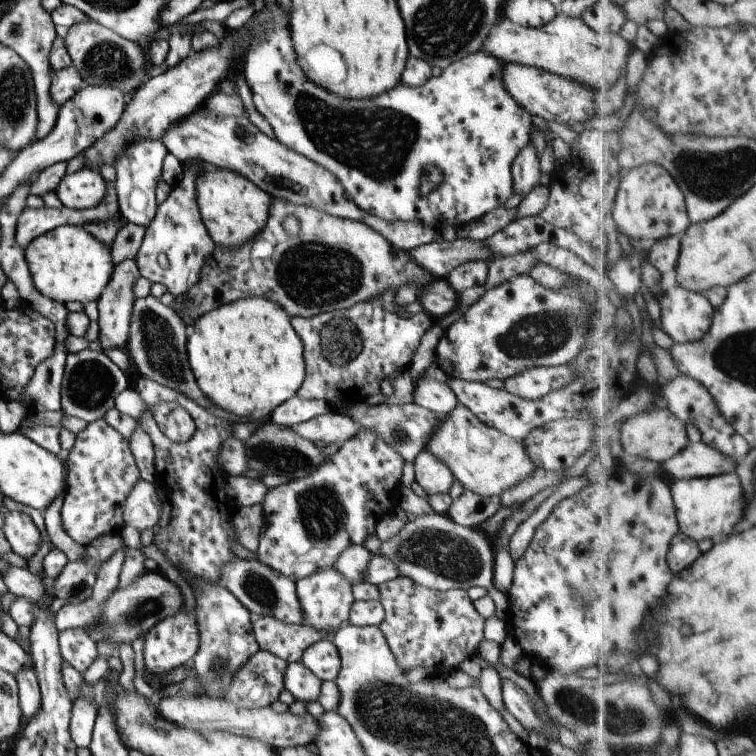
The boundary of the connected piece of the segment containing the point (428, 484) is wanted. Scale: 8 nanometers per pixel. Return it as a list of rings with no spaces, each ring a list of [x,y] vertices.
[[[428,449],[422,450],[413,461],[416,480],[428,499],[436,494],[449,494],[455,479],[444,461],[439,460]]]

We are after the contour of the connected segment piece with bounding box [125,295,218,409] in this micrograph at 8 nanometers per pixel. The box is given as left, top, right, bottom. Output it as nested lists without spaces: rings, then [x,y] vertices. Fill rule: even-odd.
[[[153,295],[136,299],[125,351],[134,362],[133,368],[138,369],[142,377],[154,380],[172,390],[181,391],[201,408],[218,407],[203,394],[192,373],[187,354],[187,332],[189,331],[190,328],[183,324],[170,305],[164,306]]]

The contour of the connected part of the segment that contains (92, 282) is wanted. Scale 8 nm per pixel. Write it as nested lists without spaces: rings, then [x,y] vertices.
[[[65,225],[47,234],[36,238],[25,250],[25,258],[29,267],[31,278],[36,289],[47,298],[63,303],[80,302],[86,305],[90,301],[98,301],[106,286],[110,283],[115,268],[112,261],[111,248],[104,245],[94,235],[86,231],[82,226]]]

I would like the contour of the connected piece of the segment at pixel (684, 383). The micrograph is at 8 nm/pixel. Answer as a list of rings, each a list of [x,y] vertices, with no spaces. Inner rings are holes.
[[[680,375],[660,389],[662,396],[668,401],[668,409],[672,410],[684,423],[695,425],[702,433],[703,442],[720,450],[720,453],[734,461],[743,461],[750,455],[753,447],[744,436],[737,432],[737,428],[722,415],[717,399],[714,399],[712,391],[708,387],[690,376]]]

